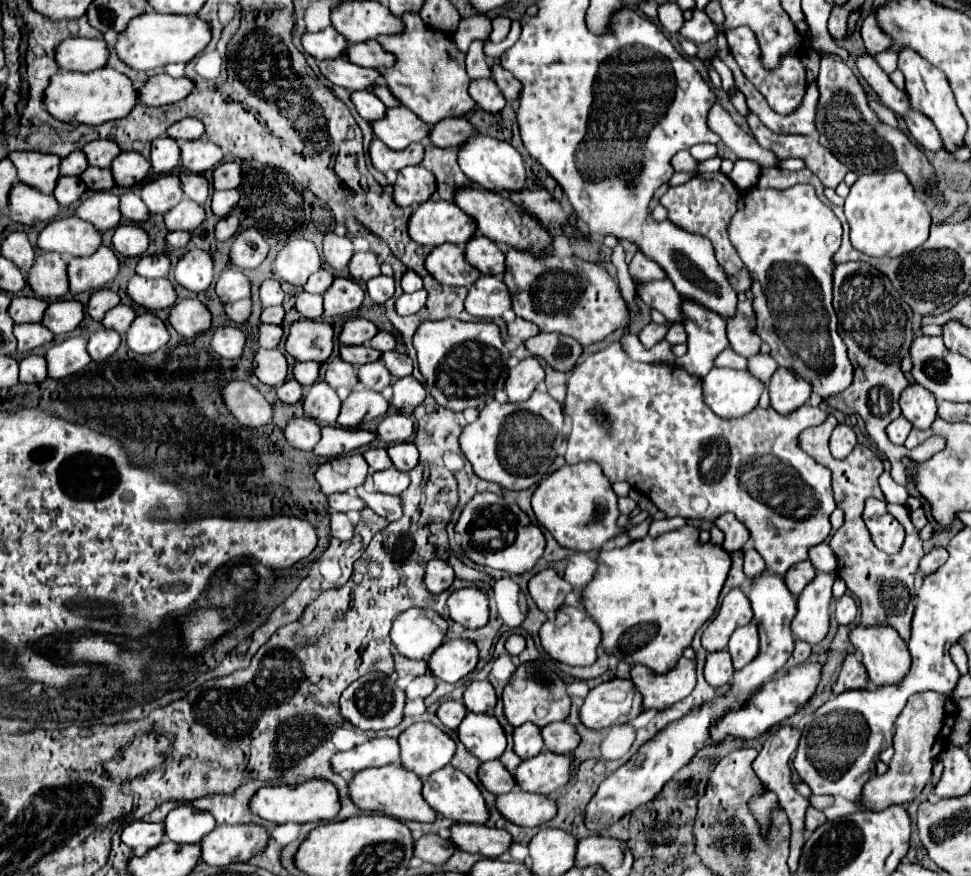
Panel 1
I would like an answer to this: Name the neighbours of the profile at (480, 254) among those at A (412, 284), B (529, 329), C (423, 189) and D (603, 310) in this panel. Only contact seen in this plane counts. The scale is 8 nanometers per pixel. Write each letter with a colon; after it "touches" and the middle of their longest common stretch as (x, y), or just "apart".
A: apart
B: apart
C: apart
D: touches (505, 261)

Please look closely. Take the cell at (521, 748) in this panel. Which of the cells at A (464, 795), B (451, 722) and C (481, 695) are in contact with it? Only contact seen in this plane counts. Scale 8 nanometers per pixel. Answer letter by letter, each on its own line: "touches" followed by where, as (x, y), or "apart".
A: apart
B: apart
C: apart

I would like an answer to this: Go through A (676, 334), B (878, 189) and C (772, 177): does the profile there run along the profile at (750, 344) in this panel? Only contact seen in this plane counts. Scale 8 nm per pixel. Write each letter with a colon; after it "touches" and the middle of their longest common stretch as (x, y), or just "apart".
A: apart
B: apart
C: apart

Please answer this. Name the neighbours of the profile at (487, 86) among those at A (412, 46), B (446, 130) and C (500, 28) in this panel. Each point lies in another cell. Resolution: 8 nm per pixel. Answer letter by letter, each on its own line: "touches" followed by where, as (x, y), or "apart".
A: touches (471, 95)
B: apart
C: apart

